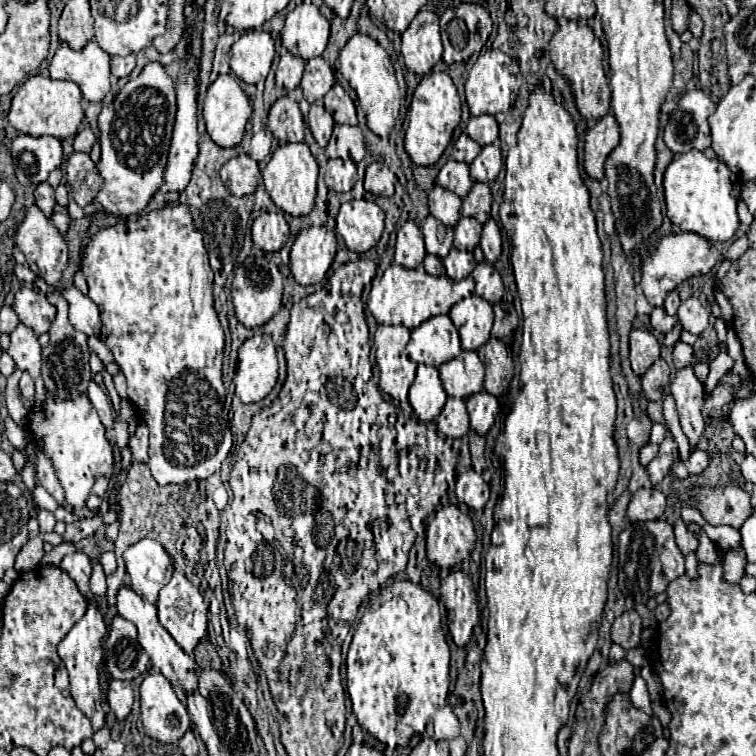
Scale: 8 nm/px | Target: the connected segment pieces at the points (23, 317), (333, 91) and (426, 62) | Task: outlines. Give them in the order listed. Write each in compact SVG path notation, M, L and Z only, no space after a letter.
M22 286L16 292L14 310L16 310L20 322L28 324L38 336L48 332L52 320L56 318L54 304L50 304L44 294L40 294L38 290L28 288L28 286Z
M334 84L324 96L324 108L332 114L336 124L356 126L356 106L340 84Z
M422 10L402 34L402 56L408 72L426 76L442 56L438 16Z

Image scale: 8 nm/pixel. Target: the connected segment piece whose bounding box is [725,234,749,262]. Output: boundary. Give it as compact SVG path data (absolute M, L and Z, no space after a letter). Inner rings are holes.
M748 234L737 239L728 249L725 259L735 262L749 248Z

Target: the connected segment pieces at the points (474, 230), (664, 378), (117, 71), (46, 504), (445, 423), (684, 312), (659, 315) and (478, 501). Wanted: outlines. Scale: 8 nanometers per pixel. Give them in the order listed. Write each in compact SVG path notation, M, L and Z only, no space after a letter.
M460 218L460 222L454 226L454 246L458 250L472 252L480 242L482 224L472 218Z
M660 358L642 376L642 392L644 392L644 396L648 400L652 400L652 402L658 402L662 398L662 394L664 394L664 388L668 386L668 380L670 380L668 364Z
M130 54L130 56L112 56L112 74L116 78L124 78L128 76L136 66L136 56Z
M36 486L36 490L34 490L34 500L36 500L36 504L38 504L40 508L44 508L44 510L54 512L54 510L58 508L56 500L52 500L52 496L48 496L48 492L44 492L44 488L40 488L40 486Z
M448 398L446 406L442 408L442 412L436 420L436 426L448 438L462 438L470 430L470 420L468 420L464 400Z
M688 298L680 304L678 312L676 312L680 324L684 326L684 330L692 332L692 334L702 334L702 330L708 326L708 312L706 308L700 304L698 298Z
M654 308L652 314L650 314L650 322L652 322L652 328L654 330L666 334L666 332L670 332L674 328L674 324L678 320L676 320L676 316L668 316L664 308Z
M468 470L456 478L456 498L472 510L484 508L484 504L488 502L488 484L480 474Z

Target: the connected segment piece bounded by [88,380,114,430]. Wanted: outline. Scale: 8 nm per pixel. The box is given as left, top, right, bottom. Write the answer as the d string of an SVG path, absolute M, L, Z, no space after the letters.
M92 380L90 386L88 386L88 398L94 404L94 408L98 410L98 416L102 418L102 424L106 426L106 430L110 430L114 416L112 416L112 402L110 402L108 392Z

